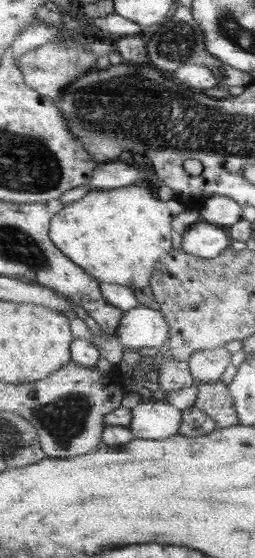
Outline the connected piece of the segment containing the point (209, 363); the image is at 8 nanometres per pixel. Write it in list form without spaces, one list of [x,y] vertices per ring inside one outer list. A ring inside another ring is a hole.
[[[223,346],[217,350],[201,350],[189,361],[196,384],[218,383],[233,362],[231,350]]]

